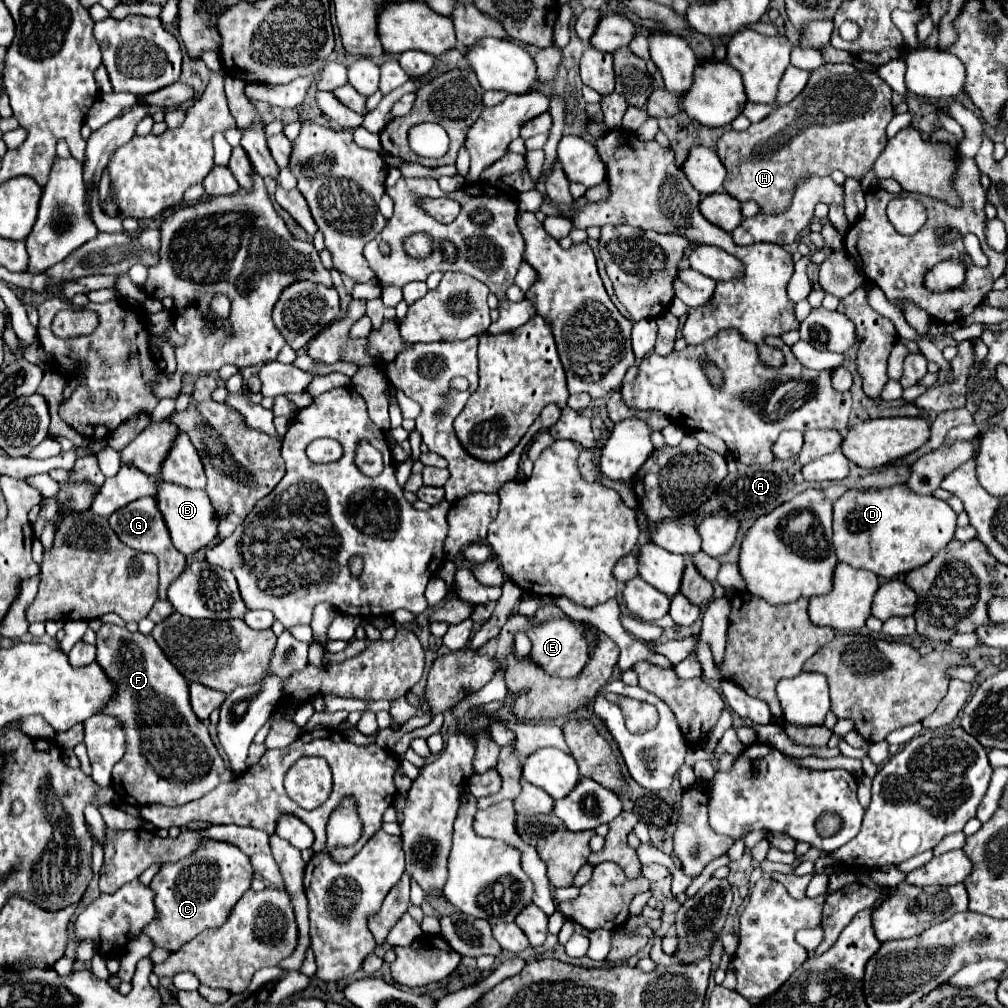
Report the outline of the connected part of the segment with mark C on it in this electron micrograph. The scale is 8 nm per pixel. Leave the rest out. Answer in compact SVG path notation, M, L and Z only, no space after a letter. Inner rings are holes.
M202 838L198 850L188 858L174 864L162 864L158 874L152 878L156 918L144 926L144 934L152 938L154 946L176 952L202 930L222 926L232 906L252 886L252 878L254 870L250 858L240 848L228 842Z

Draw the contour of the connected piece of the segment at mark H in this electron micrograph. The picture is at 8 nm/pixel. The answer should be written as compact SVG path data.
M824 64L810 74L808 86L790 104L774 108L770 116L752 124L744 132L728 130L720 136L716 152L728 172L724 180L724 190L740 202L754 200L762 210L774 212L788 206L796 180L804 176L828 176L834 170L840 170L848 178L862 180L862 176L872 168L874 160L888 142L886 126L892 118L892 90L882 78L872 72L858 70L852 64Z

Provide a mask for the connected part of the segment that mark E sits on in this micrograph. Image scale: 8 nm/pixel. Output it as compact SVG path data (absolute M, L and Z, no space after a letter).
M550 620L530 630L528 636L532 640L529 656L543 670L552 672L552 676L560 676L560 678L576 676L588 662L588 646L586 646L586 640L582 638L582 628L572 620Z

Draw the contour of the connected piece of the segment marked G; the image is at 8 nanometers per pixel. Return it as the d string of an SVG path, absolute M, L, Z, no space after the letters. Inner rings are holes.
M146 496L146 498L138 498L136 502L130 502L128 506L116 510L116 514L112 514L108 518L112 530L116 532L116 536L130 548L136 548L140 552L150 552L158 558L158 566L160 566L160 580L158 580L158 598L164 600L166 598L166 588L168 584L184 570L186 566L186 556L180 554L174 546L172 546L172 540L170 540L170 534L168 534L168 528L156 508L156 500L152 496Z

